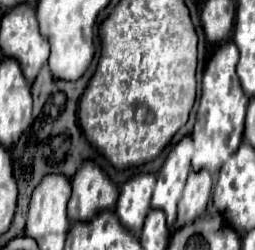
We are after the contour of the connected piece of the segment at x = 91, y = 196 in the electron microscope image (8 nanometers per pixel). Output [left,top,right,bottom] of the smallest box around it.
[67,162,119,222]

